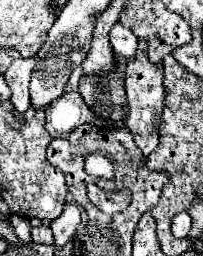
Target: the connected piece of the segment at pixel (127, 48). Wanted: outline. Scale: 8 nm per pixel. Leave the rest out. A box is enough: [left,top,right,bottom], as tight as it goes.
[110,23,138,59]

